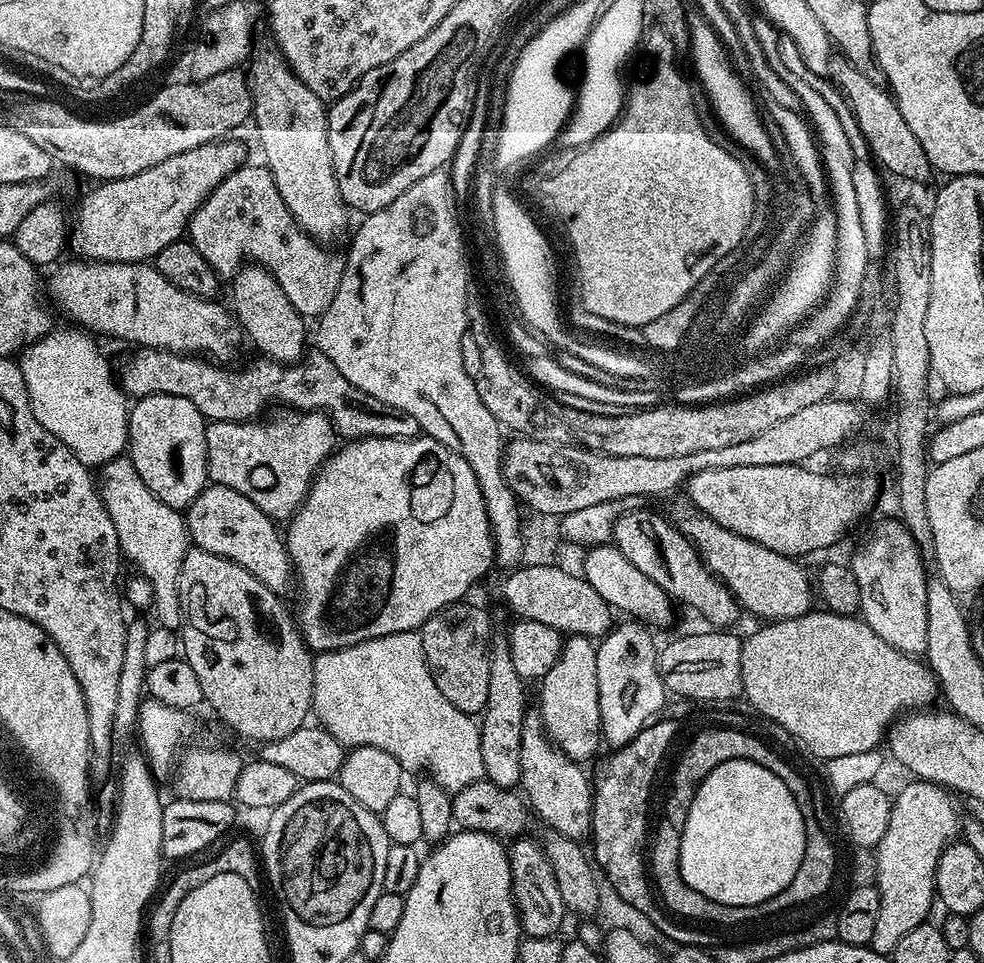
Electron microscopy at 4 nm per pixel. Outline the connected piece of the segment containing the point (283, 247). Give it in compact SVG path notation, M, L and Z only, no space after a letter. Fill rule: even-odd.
M245 163L243 168L234 170L206 197L204 205L192 215L188 223L187 239L191 240L198 254L202 254L222 278L234 277L247 260L267 268L279 286L282 286L295 310L305 318L318 318L330 306L330 302L334 302L334 294L338 294L338 282L344 273L343 259L327 252L327 247L321 246L296 224L268 168L260 164L259 168L252 163Z

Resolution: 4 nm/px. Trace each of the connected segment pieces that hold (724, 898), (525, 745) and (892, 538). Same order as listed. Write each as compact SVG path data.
M731 760L730 762L722 762L722 766L714 766L714 770L710 770L710 774L706 774L702 786L698 786L698 790L694 794L694 802L690 802L690 814L686 814L686 822L684 827L680 829L682 878L699 894L713 899L714 902L725 903L729 906L754 906L765 902L766 899L774 898L790 884L790 880L798 871L799 863L802 862L803 847L806 846L803 814L798 808L797 796L786 786L786 782L782 782L782 778L778 778L778 774L774 774L766 766L755 764L752 760Z
M529 710L524 713L524 729L522 730L522 774L520 775L519 787L526 797L526 803L533 813L536 812L545 821L547 827L553 828L555 832L561 832L566 838L583 841L592 830L592 794L594 791L593 781L583 772L577 761L557 748L548 735L544 732L544 723L540 721L540 713L536 710Z
M895 519L886 520L875 528L866 544L853 556L852 560L850 559L850 567L854 570L854 576L861 591L862 602L859 613L864 623L895 649L902 650L908 655L920 656L928 649L926 642L926 582L928 575L921 558L920 548L917 547L913 536L901 519Z

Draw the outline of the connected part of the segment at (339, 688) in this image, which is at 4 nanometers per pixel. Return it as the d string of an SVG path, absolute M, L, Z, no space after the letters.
M400 631L398 634L384 635L378 639L368 639L366 642L356 643L354 646L339 648L336 651L320 652L313 657L312 673L314 674L314 690L312 691L312 712L317 716L319 725L327 729L345 748L360 747L362 745L378 746L398 759L400 767L405 771L426 768L429 777L436 780L447 792L454 794L472 781L485 777L482 763L481 736L479 723L467 712L458 710L442 695L442 690L434 683L433 675L425 662L425 652L422 650L422 640L419 631Z

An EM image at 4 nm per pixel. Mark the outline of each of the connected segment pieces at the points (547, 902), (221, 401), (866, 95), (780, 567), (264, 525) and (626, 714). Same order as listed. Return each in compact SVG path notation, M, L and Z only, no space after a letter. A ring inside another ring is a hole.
M528 836L517 837L510 845L508 858L511 862L512 896L520 916L521 931L530 938L555 937L566 917L567 908L559 893L558 881L544 849Z
M137 347L132 350L132 353L121 362L120 368L118 364L118 383L129 397L139 398L141 396L153 396L154 394L174 394L178 398L186 398L186 402L194 402L194 406L198 406L198 410L204 416L205 421L215 422L218 420L255 420L261 415L260 412L267 404L280 404L276 406L287 406L292 410L303 410L305 412L323 412L325 416L332 419L332 425L336 427L337 437L343 438L345 441L362 440L366 436L419 436L421 435L420 427L418 426L418 418L410 418L410 414L406 414L402 410L394 410L394 406L386 406L386 402L378 402L378 398L370 398L370 394L366 394L366 390L358 390L358 386L354 386L354 382L349 382L341 372L338 371L338 366L334 366L334 362L330 362L330 358L326 358L319 350L312 350L307 353L305 362L297 362L292 364L280 364L278 361L267 358L257 358L254 361L252 368L244 368L241 372L235 372L235 367L221 366L211 359L201 358L196 354L181 354L178 352L170 352L163 348L142 348Z
M847 62L837 63L832 69L831 77L848 95L856 128L860 131L861 138L868 143L873 158L886 171L906 180L924 180L928 175L933 175L934 169L930 158L926 158L926 150L922 150L922 142L918 142L916 135L910 131L906 118L902 118L902 110L898 110L896 99L883 83L866 78L862 70Z
M687 507L674 516L676 526L695 546L713 575L732 591L733 598L745 613L753 612L761 616L761 621L771 622L798 618L813 611L814 584L808 581L799 559L768 550L750 538L742 538L742 534L734 534L734 530L726 530L704 513Z
M209 483L194 498L194 502L183 513L184 525L188 527L189 541L195 547L216 554L218 558L226 558L230 562L238 562L262 586L274 590L278 597L287 597L287 592L294 588L292 560L288 556L288 545L285 537L278 529L277 521L273 520L246 494L238 494L238 490L230 490L230 486Z
M640 622L617 623L596 644L598 658L598 706L603 739L617 749L651 724L664 708L664 677L658 663L658 644L652 641L649 629Z

